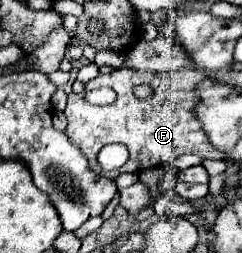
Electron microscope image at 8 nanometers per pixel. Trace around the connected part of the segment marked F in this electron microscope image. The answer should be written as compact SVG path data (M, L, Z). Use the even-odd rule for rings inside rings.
M114 69L112 73L98 75L98 79L86 83L86 91L98 87L112 87L118 93L118 99L110 107L96 107L84 101L84 95L70 93L68 105L64 109L64 115L68 119L68 127L64 129L64 133L86 155L90 169L108 179L116 179L120 173L138 173L160 167L154 163L168 165L184 153L194 153L202 159L222 159L222 155L214 151L210 139L206 139L202 123L198 123L198 117L194 115L194 87L198 87L200 81L202 73L188 69L174 73L142 73L132 69ZM140 83L146 83L154 89L152 97L146 101L136 99L132 93L134 85ZM108 143L122 143L130 153L126 165L122 165L118 171L102 171L96 161L98 151Z

